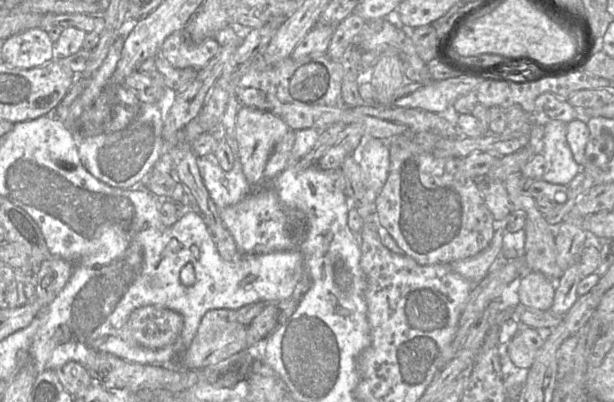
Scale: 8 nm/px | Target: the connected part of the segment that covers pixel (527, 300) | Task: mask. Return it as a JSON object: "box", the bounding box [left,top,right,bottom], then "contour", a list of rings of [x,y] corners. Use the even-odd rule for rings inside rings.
{"box":[518,271,556,310],"contour":[[[529,271],[521,277],[518,295],[521,305],[549,310],[554,301],[556,283],[541,272]]]}

